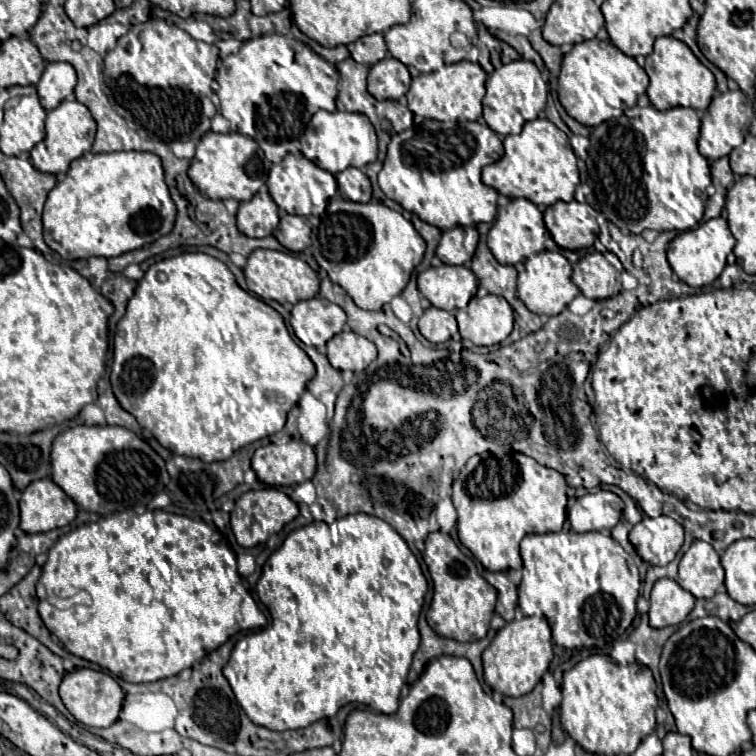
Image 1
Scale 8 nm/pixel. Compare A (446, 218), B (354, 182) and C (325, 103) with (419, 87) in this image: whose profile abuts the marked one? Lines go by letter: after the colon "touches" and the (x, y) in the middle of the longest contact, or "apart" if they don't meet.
A: touches (460, 122)
B: apart
C: apart

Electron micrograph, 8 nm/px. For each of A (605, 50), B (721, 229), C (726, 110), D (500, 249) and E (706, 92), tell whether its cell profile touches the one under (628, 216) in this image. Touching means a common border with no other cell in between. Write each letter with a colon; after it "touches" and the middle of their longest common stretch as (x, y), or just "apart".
A: touches (602, 122)
B: touches (691, 228)
C: touches (697, 142)
D: apart
E: touches (675, 106)

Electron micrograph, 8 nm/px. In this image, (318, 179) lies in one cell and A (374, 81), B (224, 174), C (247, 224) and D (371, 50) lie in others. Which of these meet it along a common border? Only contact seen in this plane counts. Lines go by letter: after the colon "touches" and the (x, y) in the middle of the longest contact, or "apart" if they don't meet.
A: apart
B: touches (268, 174)
C: touches (272, 198)
D: apart

